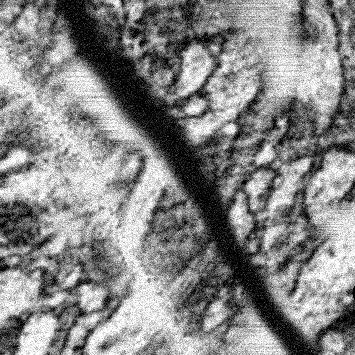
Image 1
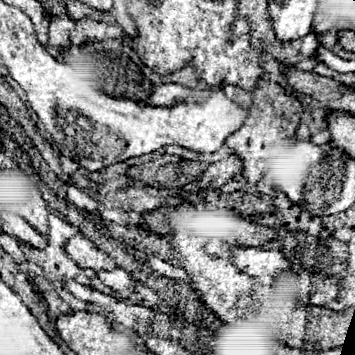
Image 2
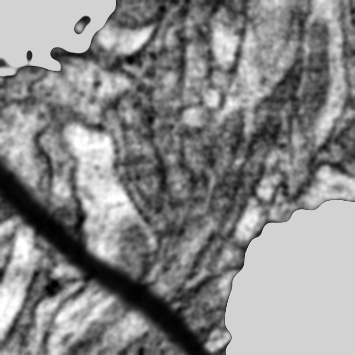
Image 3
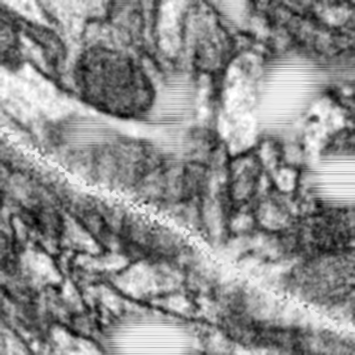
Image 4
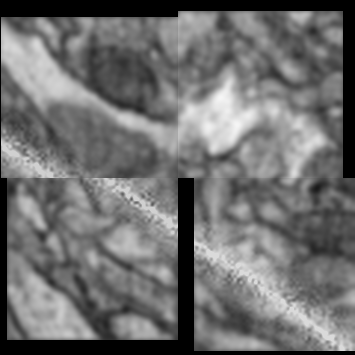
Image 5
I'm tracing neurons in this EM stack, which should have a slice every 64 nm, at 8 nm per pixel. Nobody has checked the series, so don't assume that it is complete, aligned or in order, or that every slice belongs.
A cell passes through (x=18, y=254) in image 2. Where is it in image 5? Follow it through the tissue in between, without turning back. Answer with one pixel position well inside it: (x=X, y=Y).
(x=52, y=242)

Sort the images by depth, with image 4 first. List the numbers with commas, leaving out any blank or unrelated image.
4, 5, 1, 2, 3

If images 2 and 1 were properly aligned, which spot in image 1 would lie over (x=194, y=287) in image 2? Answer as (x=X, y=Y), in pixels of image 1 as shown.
(x=247, y=102)

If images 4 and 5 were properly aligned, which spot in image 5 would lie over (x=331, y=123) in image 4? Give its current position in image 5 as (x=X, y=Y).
(x=314, y=140)

